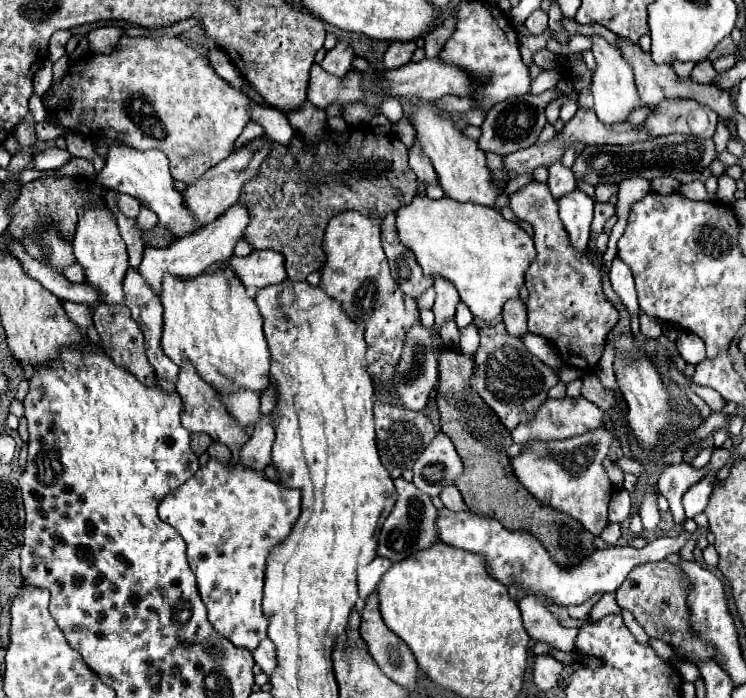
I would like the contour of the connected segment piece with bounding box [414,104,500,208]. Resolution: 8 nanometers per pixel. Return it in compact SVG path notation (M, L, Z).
M418 104L414 112L414 128L424 154L428 154L438 174L444 196L458 202L476 202L488 208L496 208L496 196L500 194L500 190L492 184L492 176L486 166L486 154L476 146L474 140L464 138L462 132L452 124L452 120L434 104Z

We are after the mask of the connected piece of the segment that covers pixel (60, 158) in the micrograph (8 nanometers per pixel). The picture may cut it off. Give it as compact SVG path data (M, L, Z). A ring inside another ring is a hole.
M54 146L54 148L48 148L40 154L36 154L32 160L32 166L36 170L56 170L56 168L68 164L70 160L72 160L72 154L68 150L60 150Z

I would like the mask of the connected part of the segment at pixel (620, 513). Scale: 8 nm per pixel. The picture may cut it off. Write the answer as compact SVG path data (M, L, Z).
M618 490L610 500L608 520L610 522L622 522L630 516L630 496L626 490Z

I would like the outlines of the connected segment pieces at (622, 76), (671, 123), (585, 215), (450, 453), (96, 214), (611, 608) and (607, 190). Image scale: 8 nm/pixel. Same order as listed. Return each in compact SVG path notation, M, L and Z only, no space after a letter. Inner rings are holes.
M592 36L594 42L594 58L598 62L594 78L592 78L592 94L594 94L594 112L598 116L600 122L604 124L618 124L618 122L626 122L630 112L640 108L640 100L638 100L638 92L634 86L634 76L632 76L632 68L628 68L628 62L624 62L622 52L614 46L610 46L602 36Z
M662 100L654 114L644 122L652 136L666 134L692 134L700 138L712 138L716 132L718 114L708 106L694 100Z
M576 188L570 194L562 196L558 200L558 206L560 206L560 220L564 222L570 234L572 246L578 252L584 252L588 248L588 238L590 238L594 200L586 196L580 188Z
M438 432L436 438L416 460L412 482L418 490L434 498L442 492L444 486L454 484L454 480L462 474L462 470L464 466L452 440L446 434Z
M80 208L78 212L78 228L74 236L74 256L76 262L84 268L86 284L98 290L98 300L106 304L122 304L124 302L124 290L122 280L128 270L128 252L126 244L118 232L116 218L108 208Z
M610 592L610 594L604 594L602 598L600 598L600 602L592 608L592 612L590 612L590 620L602 620L604 616L608 616L608 614L620 614L622 610L620 610L620 606L616 604L616 594L614 592Z
M598 184L596 186L596 198L598 202L608 202L610 196L618 194L618 186L616 184Z

